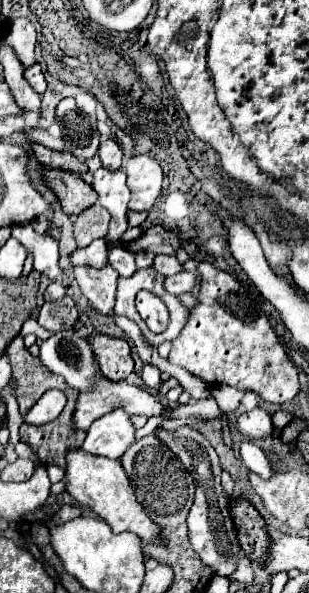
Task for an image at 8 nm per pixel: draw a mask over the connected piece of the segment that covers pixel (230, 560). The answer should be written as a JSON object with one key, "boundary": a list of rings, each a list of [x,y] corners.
{"boundary":[[[180,426],[174,432],[168,432],[164,428],[156,430],[156,436],[160,440],[164,440],[164,444],[176,454],[180,456],[182,464],[192,470],[194,482],[196,482],[196,500],[192,504],[192,510],[188,514],[188,536],[190,536],[190,544],[192,548],[198,552],[200,560],[212,568],[214,576],[230,576],[236,572],[240,558],[244,556],[238,536],[236,536],[236,526],[232,522],[232,514],[230,514],[230,506],[228,506],[228,498],[220,486],[220,460],[218,454],[214,452],[214,448],[210,446],[210,442],[194,428],[190,426]]]}

